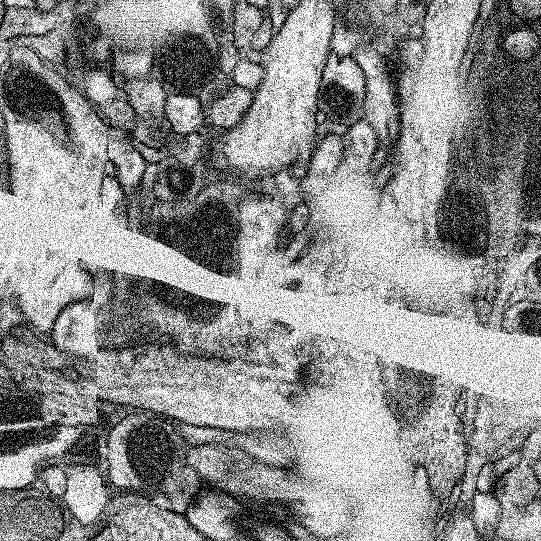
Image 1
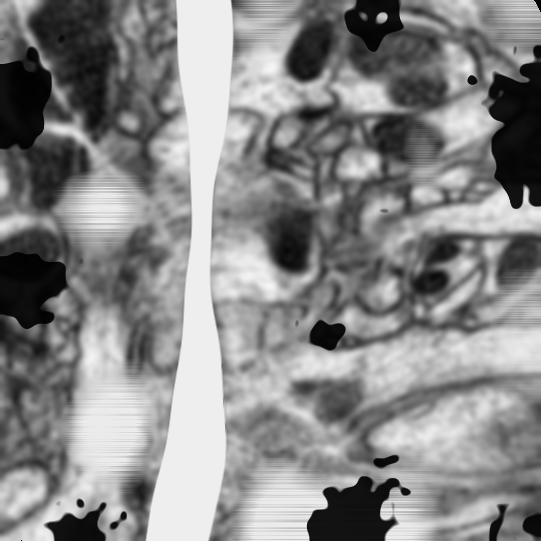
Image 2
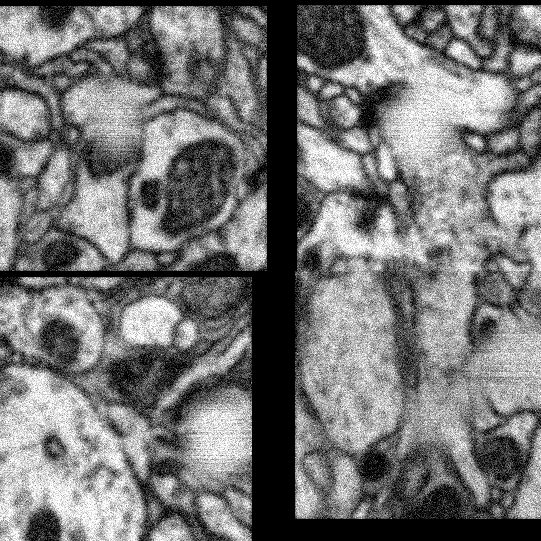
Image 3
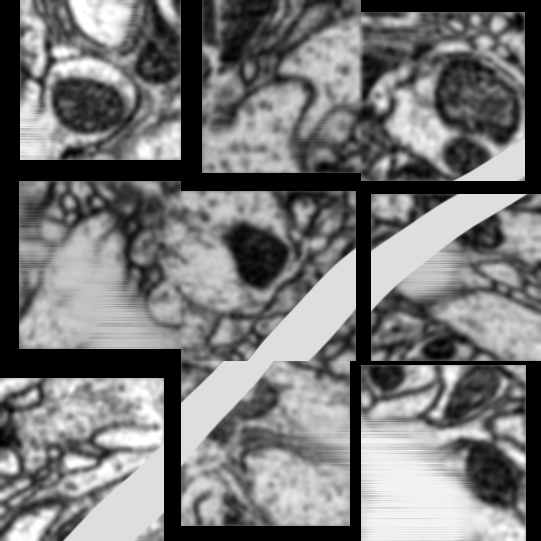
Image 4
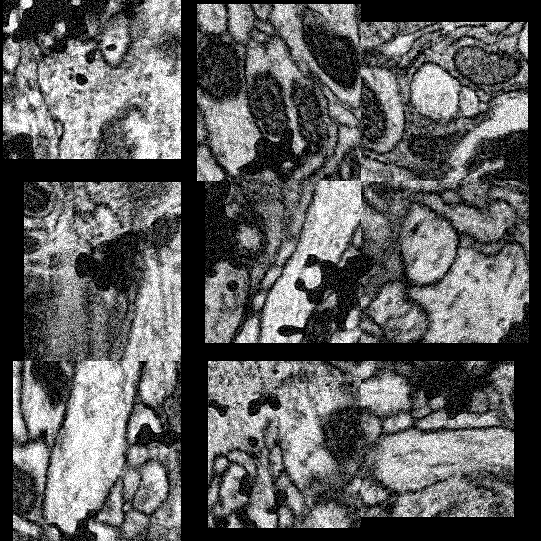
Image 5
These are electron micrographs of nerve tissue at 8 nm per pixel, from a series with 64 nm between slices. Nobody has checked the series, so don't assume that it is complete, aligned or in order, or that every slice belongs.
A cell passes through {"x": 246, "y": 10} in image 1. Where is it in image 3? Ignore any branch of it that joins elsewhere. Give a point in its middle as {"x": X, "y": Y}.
{"x": 57, "y": 174}

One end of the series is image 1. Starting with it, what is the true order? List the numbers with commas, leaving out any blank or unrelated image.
1, 5, 2, 4, 3

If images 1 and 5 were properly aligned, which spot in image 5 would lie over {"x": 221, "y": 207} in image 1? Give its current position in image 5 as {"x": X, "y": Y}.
{"x": 339, "y": 458}

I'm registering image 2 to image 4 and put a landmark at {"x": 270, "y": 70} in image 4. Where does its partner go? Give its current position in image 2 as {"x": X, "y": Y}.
{"x": 154, "y": 115}

